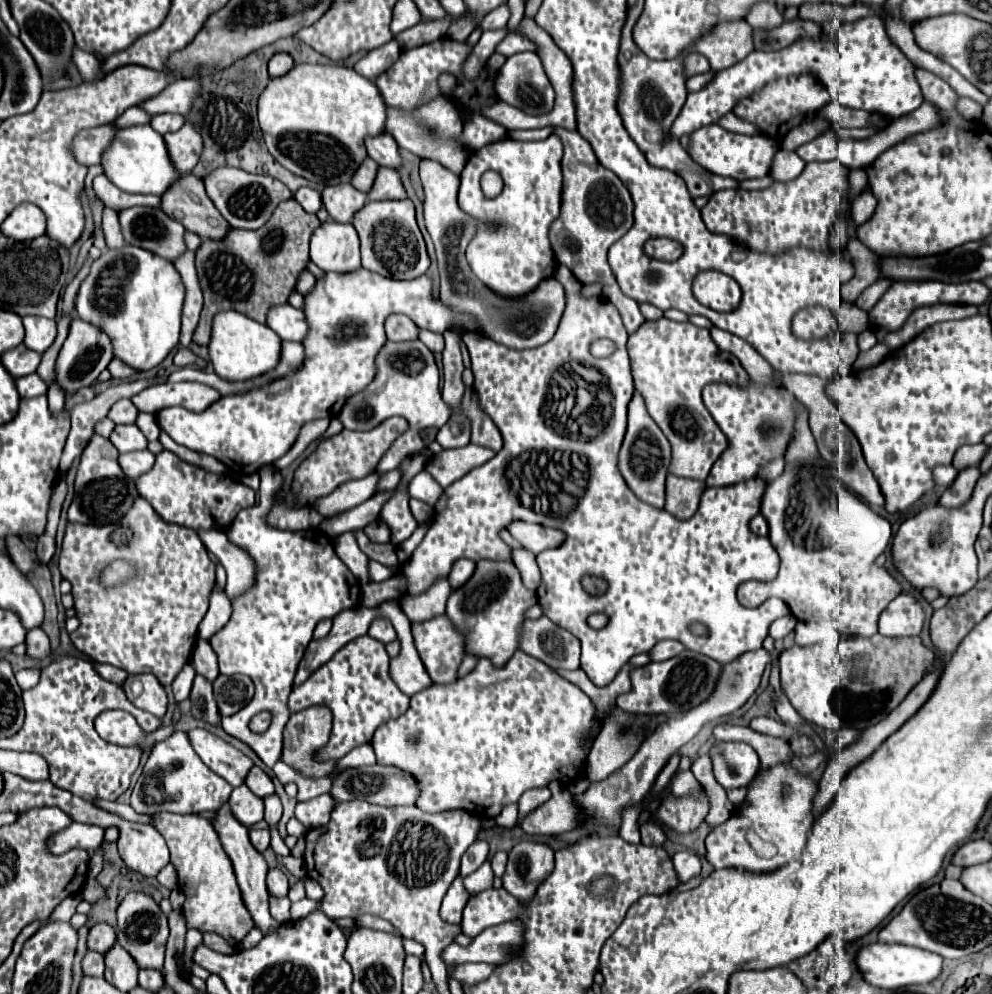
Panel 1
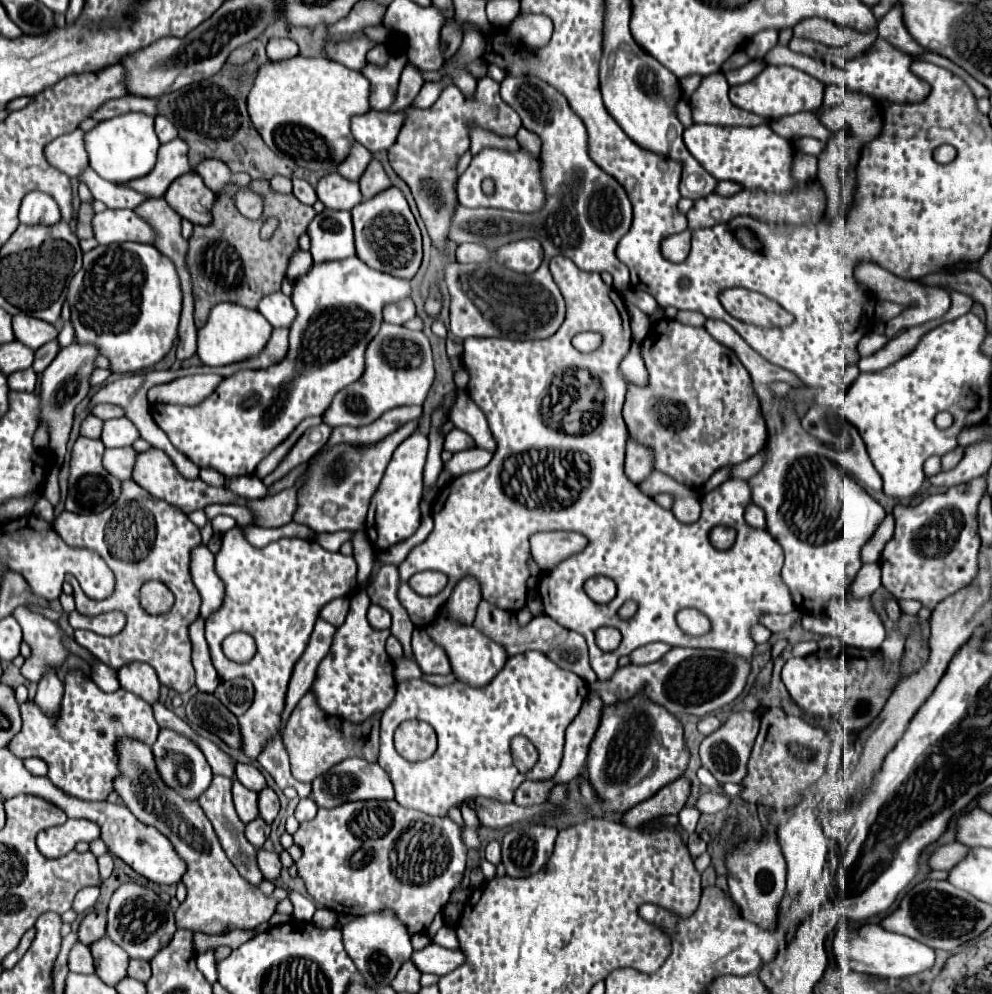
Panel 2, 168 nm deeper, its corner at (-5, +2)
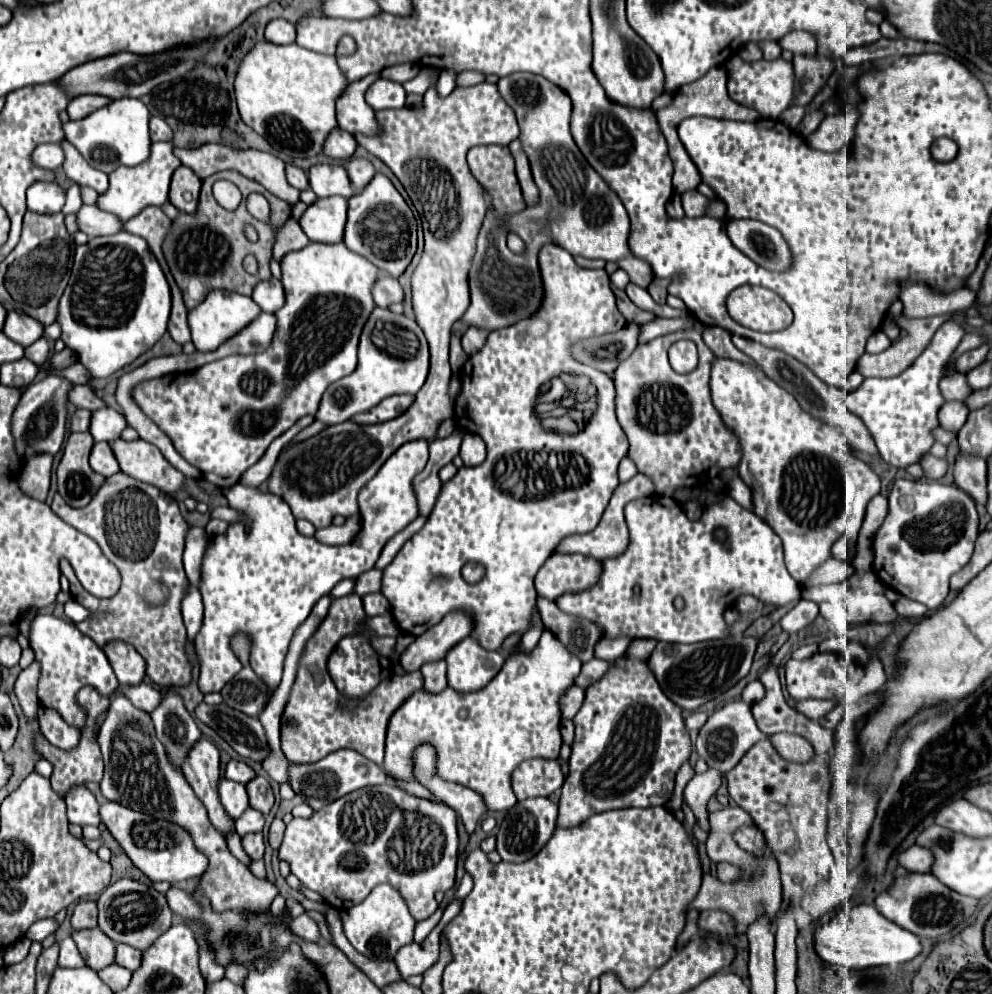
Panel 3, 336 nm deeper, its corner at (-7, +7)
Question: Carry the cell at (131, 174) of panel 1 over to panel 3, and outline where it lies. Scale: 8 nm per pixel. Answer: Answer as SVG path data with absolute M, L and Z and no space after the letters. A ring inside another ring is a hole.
M137 98L113 100L107 108L89 114L81 120L69 120L63 124L65 140L69 140L83 158L97 170L109 174L119 166L137 166L145 162L151 154L151 134L149 134L149 110Z

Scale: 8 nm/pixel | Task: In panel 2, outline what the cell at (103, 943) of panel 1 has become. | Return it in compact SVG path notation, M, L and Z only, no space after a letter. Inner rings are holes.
M87 913L85 919L79 925L79 931L77 931L79 941L83 945L91 945L93 941L97 941L97 939L101 939L105 935L105 927L107 927L107 919L103 915Z

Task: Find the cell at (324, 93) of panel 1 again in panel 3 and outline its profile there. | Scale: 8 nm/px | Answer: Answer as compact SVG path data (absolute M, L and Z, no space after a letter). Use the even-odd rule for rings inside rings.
M261 42L241 62L235 96L243 122L269 140L275 150L291 158L313 158L321 154L327 136L339 126L335 102L347 86L349 80L333 56L315 54L299 44L277 46Z

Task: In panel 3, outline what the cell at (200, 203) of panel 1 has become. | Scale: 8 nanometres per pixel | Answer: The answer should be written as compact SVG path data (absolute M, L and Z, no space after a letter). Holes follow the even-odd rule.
M179 166L177 172L171 178L171 190L169 190L169 202L187 214L193 214L199 204L199 192L201 192L201 180L197 174L191 172L187 166Z

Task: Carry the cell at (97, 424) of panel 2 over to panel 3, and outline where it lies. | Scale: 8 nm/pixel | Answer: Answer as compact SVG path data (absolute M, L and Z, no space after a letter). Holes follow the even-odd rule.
M77 410L71 418L71 432L89 432L91 412L89 410Z

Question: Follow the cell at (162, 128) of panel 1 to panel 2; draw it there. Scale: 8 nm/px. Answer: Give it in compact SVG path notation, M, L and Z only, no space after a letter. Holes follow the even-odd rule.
M155 117L155 133L159 137L161 143L167 143L167 141L173 141L177 137L177 129L173 127L173 123L165 117Z

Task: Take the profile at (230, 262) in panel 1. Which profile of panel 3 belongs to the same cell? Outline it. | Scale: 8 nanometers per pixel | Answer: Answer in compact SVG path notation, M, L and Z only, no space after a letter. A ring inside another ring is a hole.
M223 170L223 172L217 172L209 178L205 178L197 212L195 214L179 214L179 218L173 222L173 228L171 228L169 236L163 242L163 252L165 252L167 264L171 268L171 274L175 276L175 282L183 290L183 300L185 300L187 310L197 308L211 290L221 288L221 290L237 292L237 294L243 294L243 296L251 296L253 288L261 280L269 280L271 278L269 262L273 258L273 244L275 244L275 238L277 238L277 230L291 218L291 208L293 206L289 202L273 196L261 184L257 184L257 180L245 178L237 170ZM217 180L231 180L233 184L239 186L239 190L243 194L243 202L239 204L237 210L229 212L229 210L225 210L217 204L217 200L213 198L213 192L211 192L213 182L217 182ZM251 192L259 192L269 200L269 206L271 206L269 222L261 222L261 220L257 220L255 216L249 214L247 196ZM247 224L251 224L257 230L259 242L249 242L247 240L247 236L243 232ZM247 254L257 256L259 272L255 276L247 274L245 268L243 268L243 258Z

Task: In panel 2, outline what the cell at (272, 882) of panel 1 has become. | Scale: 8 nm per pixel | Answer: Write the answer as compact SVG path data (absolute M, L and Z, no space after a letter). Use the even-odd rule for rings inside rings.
M257 849L257 865L259 865L261 873L265 875L265 879L273 881L275 877L279 877L281 861L279 861L277 853L273 853L273 851L265 851L265 849Z

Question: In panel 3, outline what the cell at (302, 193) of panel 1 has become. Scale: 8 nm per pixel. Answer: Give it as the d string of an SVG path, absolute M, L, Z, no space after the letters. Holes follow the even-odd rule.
M287 166L287 180L291 186L295 186L297 190L307 190L309 188L309 178L307 174L297 168L297 166Z

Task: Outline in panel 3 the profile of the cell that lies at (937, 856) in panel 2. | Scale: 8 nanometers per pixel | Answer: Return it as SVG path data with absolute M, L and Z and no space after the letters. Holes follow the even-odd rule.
M911 846L907 848L901 856L899 856L899 864L909 868L911 872L931 872L933 868L933 862L935 862L935 856L929 848L923 848L923 846Z

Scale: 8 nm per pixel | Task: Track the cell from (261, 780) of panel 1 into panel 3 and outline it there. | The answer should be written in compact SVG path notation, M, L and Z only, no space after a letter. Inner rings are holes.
M231 760L231 762L227 764L227 768L225 768L225 776L227 776L229 780L233 780L233 782L247 784L247 782L253 780L257 774L255 774L255 770L253 770L249 764L245 764L243 760Z

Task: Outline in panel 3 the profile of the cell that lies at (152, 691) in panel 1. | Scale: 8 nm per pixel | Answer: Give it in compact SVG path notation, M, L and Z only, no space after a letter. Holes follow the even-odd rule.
M121 642L107 644L105 654L121 686L139 686L145 680L147 676L145 660L141 654L137 654L135 648L129 648L129 644Z

